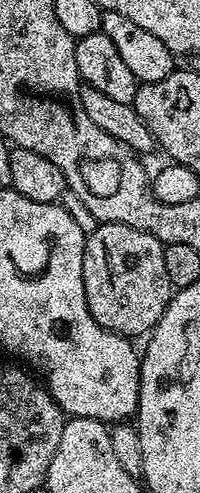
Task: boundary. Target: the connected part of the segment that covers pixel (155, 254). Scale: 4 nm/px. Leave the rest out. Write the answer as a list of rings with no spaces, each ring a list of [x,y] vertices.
[[[98,223],[96,227],[94,232],[90,231],[86,235],[83,250],[83,290],[87,294],[91,318],[95,318],[99,326],[117,332],[120,336],[144,337],[152,333],[159,318],[163,318],[163,310],[167,310],[175,291],[171,278],[167,278],[167,269],[163,263],[165,245],[151,238],[151,234],[135,230],[131,226]]]

